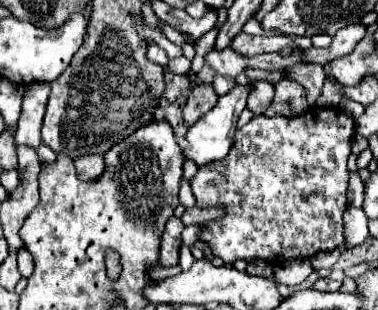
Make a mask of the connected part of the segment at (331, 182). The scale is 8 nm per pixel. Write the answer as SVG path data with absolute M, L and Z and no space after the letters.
M311 107L311 109L313 111L307 111L305 115L299 115L299 117L293 117L293 119L265 117L265 115L253 117L243 129L239 129L235 133L235 143L233 143L229 155L221 161L213 161L205 167L199 167L199 171L191 179L191 191L195 195L197 207L201 207L201 209L223 207L225 209L225 215L221 219L201 223L201 233L199 233L199 241L207 243L211 253L221 257L225 263L233 263L237 259L245 259L245 261L265 259L269 263L281 263L281 261L287 261L287 259L293 259L293 257L313 257L321 251L333 251L335 247L339 247L343 243L343 213L347 209L347 179L349 179L347 157L351 153L351 139L353 139L353 133L355 133L355 121L337 107L331 107L331 109Z

